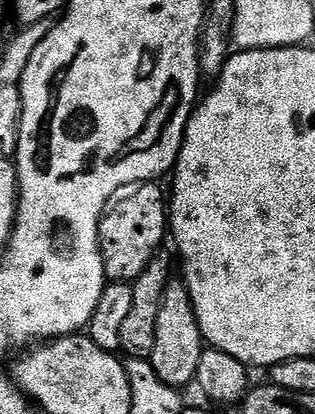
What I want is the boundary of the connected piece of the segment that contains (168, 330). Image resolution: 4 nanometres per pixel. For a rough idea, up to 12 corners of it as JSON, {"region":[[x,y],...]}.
{"region":[[170,279],[148,361],[163,383],[196,381],[203,337],[184,279]]}

